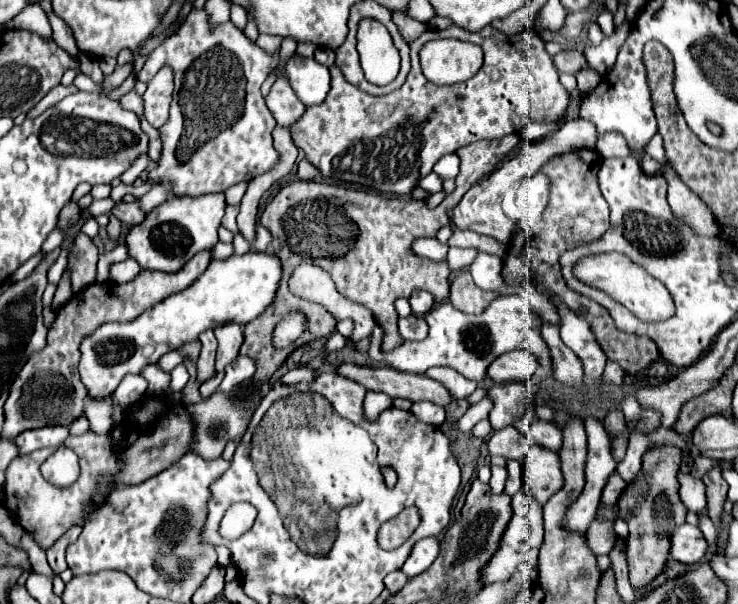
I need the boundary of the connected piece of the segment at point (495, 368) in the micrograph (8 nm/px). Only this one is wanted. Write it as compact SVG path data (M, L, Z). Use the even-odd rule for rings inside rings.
M511 350L499 356L489 368L487 374L495 382L513 382L513 380L527 380L533 376L535 368L539 366L537 356L525 350Z

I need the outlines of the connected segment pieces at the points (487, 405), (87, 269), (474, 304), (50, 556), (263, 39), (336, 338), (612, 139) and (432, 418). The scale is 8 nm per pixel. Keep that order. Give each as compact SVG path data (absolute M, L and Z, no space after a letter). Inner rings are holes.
M483 398L481 402L473 404L473 406L465 412L465 416L455 424L455 428L461 430L461 432L471 432L471 428L473 428L479 420L489 418L491 408L493 408L493 400L491 400L491 398Z
M79 232L77 238L75 238L75 242L73 242L71 256L69 256L73 292L81 292L83 288L95 284L97 258L99 258L99 250L93 244L93 240Z
M463 270L451 284L451 292L449 292L449 302L457 308L457 310L463 310L463 312L469 312L469 314L477 314L477 312L483 312L483 308L487 308L487 304L497 298L497 294L493 292L485 292L485 290L479 290L475 284L473 284L473 278L467 270Z
M71 528L67 530L53 546L51 546L51 552L47 552L47 560L49 560L49 566L53 568L55 574L61 574L63 570L67 570L67 562L65 562L65 550L67 546L81 534L81 528Z
M259 36L257 38L257 44L261 50L265 50L269 56L273 56L279 48L281 48L281 40L275 38L275 36Z
M333 332L328 338L325 349L327 352L337 351L343 349L347 344L347 339L339 334L338 332Z
M609 132L609 134L603 134L599 140L597 140L597 152L603 156L603 158L611 158L611 156L629 156L631 150L627 146L627 140L617 134L617 132Z
M413 402L411 412L413 412L419 420L425 420L425 422L435 424L435 426L441 426L441 424L445 422L445 410L443 410L441 406L431 404L431 402Z

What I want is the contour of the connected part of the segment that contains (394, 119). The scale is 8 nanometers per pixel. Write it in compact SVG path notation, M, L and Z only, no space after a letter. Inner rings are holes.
M451 26L447 30L431 28L423 32L411 44L411 72L407 82L387 94L387 96L371 96L353 84L349 84L337 68L331 68L331 92L327 100L319 106L309 106L307 112L291 126L293 142L305 152L305 158L319 168L325 178L337 178L343 182L355 182L379 192L391 194L411 194L417 188L419 180L427 176L435 162L445 154L453 154L455 150L491 138L503 138L507 134L521 132L531 122L563 122L569 106L569 92L559 82L559 72L553 64L553 58L545 50L545 42L531 30L523 30L519 34L505 34L487 26L479 32L469 32L459 26ZM455 36L459 40L467 40L479 44L483 48L485 60L479 72L459 84L451 86L435 86L425 80L421 66L419 66L419 50L425 42L433 38Z

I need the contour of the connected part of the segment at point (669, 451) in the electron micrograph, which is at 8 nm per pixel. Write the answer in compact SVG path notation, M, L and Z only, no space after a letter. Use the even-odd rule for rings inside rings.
M651 448L643 454L643 466L639 476L625 488L623 498L619 498L619 518L629 524L627 538L627 560L629 560L629 578L633 588L649 584L665 566L669 556L669 538L677 524L685 522L687 508L679 498L679 448Z

